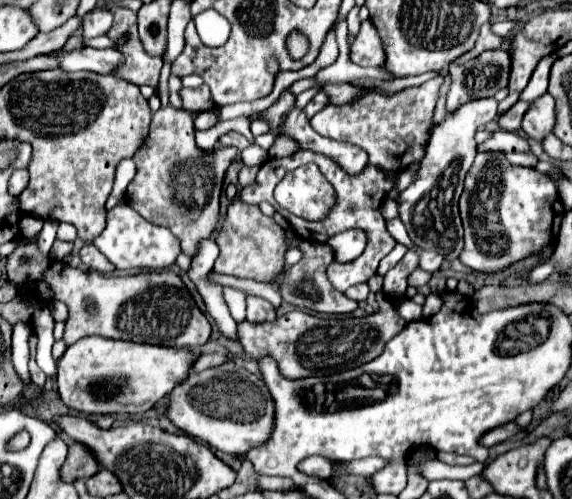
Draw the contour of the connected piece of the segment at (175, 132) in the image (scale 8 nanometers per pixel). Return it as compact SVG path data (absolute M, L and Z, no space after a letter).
M172 106L160 108L158 112L152 114L152 124L150 124L150 134L148 134L148 144L134 154L136 162L136 176L132 180L134 192L128 196L128 204L148 222L156 226L168 228L182 244L182 252L194 256L198 242L202 238L210 238L212 230L216 228L218 222L218 198L222 190L222 178L226 168L236 156L236 148L216 148L212 152L202 152L196 142L194 142L194 118L198 112L188 112L188 110L176 110Z

